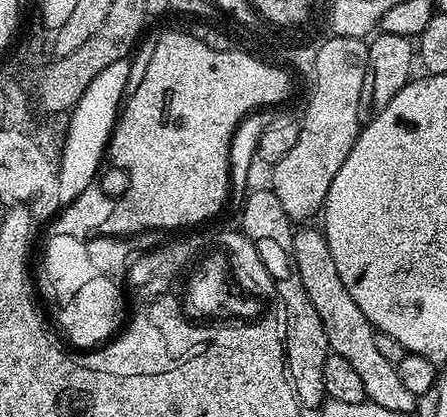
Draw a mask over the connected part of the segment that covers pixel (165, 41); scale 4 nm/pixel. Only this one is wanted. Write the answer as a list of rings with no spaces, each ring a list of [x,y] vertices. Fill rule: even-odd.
[[[189,30],[166,31],[158,39],[158,44],[154,47],[154,52],[150,55],[150,60],[146,63],[146,72],[142,75],[142,80],[133,84],[128,98],[123,102],[118,116],[118,122],[114,125],[114,132],[110,135],[108,144],[108,159],[115,167],[122,168],[127,175],[126,191],[117,197],[111,197],[102,191],[101,186],[86,185],[74,200],[67,202],[62,210],[54,216],[52,220],[52,231],[56,234],[68,234],[72,237],[89,241],[99,235],[112,235],[115,237],[135,237],[141,231],[174,231],[177,227],[182,229],[194,229],[197,223],[202,223],[205,219],[210,219],[226,203],[226,191],[231,190],[230,185],[230,142],[234,136],[234,130],[247,115],[259,110],[269,108],[269,103],[278,103],[286,95],[286,90],[290,87],[290,79],[282,72],[281,66],[270,61],[263,61],[257,54],[247,53],[245,55],[241,49],[228,52],[216,52],[204,45],[203,41],[198,41],[196,37],[190,35]]]

